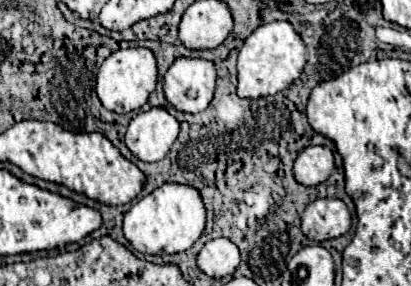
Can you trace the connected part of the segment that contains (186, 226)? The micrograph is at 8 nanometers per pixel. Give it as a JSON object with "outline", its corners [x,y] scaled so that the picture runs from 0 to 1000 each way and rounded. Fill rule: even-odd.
{"outline":[[[399,643],[370,678],[350,685],[302,748],[302,825],[345,888],[433,888],[453,881],[491,818],[501,783],[501,734],[472,657],[443,643]]]}

